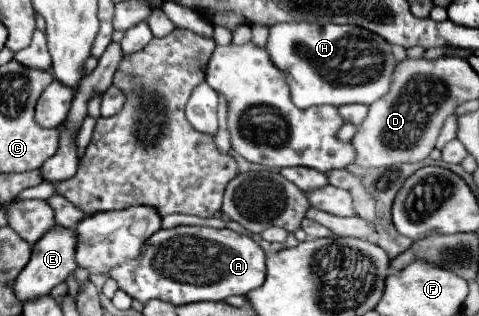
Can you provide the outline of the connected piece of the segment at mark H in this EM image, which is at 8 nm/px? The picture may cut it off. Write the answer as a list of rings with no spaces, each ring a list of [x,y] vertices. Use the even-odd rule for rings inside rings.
[[[280,22],[270,28],[268,36],[268,54],[282,72],[288,74],[288,86],[292,90],[292,100],[298,108],[310,106],[344,106],[344,104],[372,104],[382,98],[392,84],[392,74],[396,68],[394,54],[390,52],[390,44],[382,40],[382,36],[374,36],[374,32],[366,32],[358,26],[340,26],[340,24],[314,24],[314,22]]]

